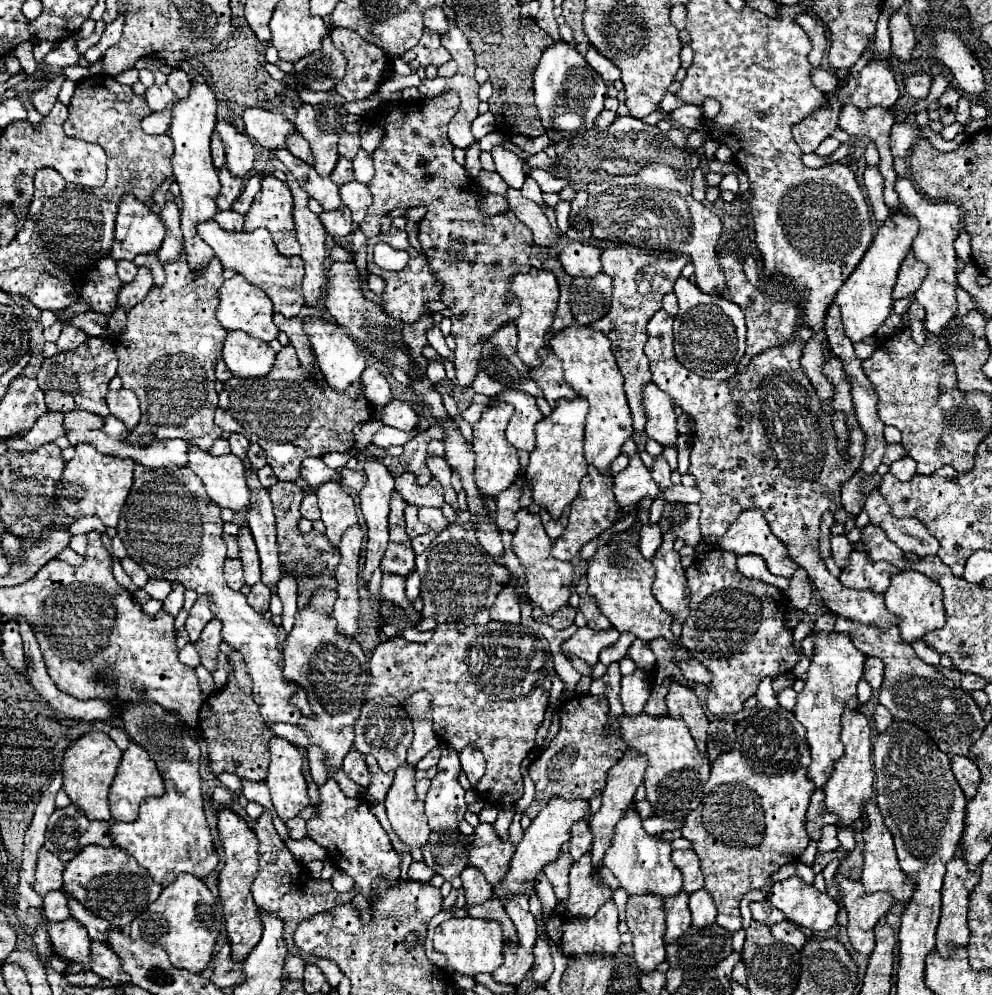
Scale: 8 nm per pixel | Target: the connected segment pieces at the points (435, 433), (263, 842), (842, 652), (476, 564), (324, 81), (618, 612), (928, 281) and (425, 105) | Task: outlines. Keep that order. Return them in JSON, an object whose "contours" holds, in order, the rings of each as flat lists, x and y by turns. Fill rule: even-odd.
{"contours":[[[434,422,428,430,424,430,420,436,416,436,414,440,410,440,404,446,402,456,388,456,388,458,380,458,380,462,384,462,388,466,388,470,392,474,402,474,402,472,412,472,416,474,416,480,420,486,426,486,432,480,432,474,428,472,428,466,424,464,426,460,426,448,430,440,444,440,444,428,442,424]],[[264,810,258,820,254,820,254,834,260,840,260,872,252,884,252,894,254,902,260,910,260,914,274,914,284,922,284,942,290,952,300,952,294,946,292,934,296,930,296,924,304,918,310,918,316,912,326,912,332,910,338,904,346,904,352,900,352,896,358,892,358,886,354,886,354,892,334,892,330,880,314,880,306,876,304,866,292,856,284,840,278,836,274,824,272,824,272,814],[304,880,304,884,302,884]],[[818,632,812,664,808,668,808,678,804,690,796,698,796,720,806,728,806,740,812,752,812,764,808,768,808,778,814,782,816,788,822,788,832,774,832,768,840,756,844,756,844,746,840,742,840,718,844,708,858,708,856,700,856,684,864,674,864,660,862,652,856,652,854,644,848,636,838,632]],[[458,510,458,522,442,530,436,540,416,556,416,572,422,578,422,600,424,618,436,618,444,622,464,624,488,624,490,608,496,600,496,592,508,586,510,572,504,564,496,564,476,540,476,522,470,510]],[[328,38,328,50,316,50,310,56,302,58,302,70,294,74,284,76,284,84,290,90,332,90,336,86,336,80,344,76,346,60,344,56,334,48,332,40]],[[614,540,600,546,588,562,586,580,588,594,596,600,600,612,612,622,618,632,632,632,642,642,650,642,658,636,664,636,670,642,674,640,670,632,672,616,662,610,662,606,650,592,654,580,654,566,642,556,638,546,624,540]],[[898,178,896,180,896,192,898,192,900,202,906,208,906,212,910,216,914,216,920,224,920,232,912,242,912,252,918,260,926,262,928,274,926,274,922,286,916,290,914,296,926,310,926,320,924,320,926,330,938,334,956,316,954,288,956,288,958,258,956,258,956,252,954,252,954,240,960,232,960,210,950,200,932,200,932,198,920,194,908,178]],[[444,92,436,98,418,98,412,102,390,102,374,114,382,128,382,142,372,154,376,174,368,188,374,196,362,232,372,238,380,234,380,218,392,208,424,206,428,212,418,222,418,240,428,258,432,274,442,282,440,300,452,312,452,336,456,340,456,382,470,386,476,372,482,342,502,324,520,316,520,304,508,284,512,276,528,272,532,252,532,232,512,212,488,216,480,210,480,194,464,166,454,160,454,146,448,140,446,126,460,110,456,92]]]}

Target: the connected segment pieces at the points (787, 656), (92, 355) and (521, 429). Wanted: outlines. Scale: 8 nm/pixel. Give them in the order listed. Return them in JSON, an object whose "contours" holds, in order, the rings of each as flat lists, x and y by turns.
{"contours":[[[712,548,704,558,700,558,700,562,694,562,686,570,686,578,690,588,690,616,682,628,682,646,688,648,690,656,700,660,712,674,708,684,710,692,706,698,708,710,716,716,736,714,742,710,746,698,756,694,758,682,762,678,776,678,782,672,792,672,800,660,792,646,792,634,784,628,784,608,788,604,786,596,766,582,742,576,736,568,736,556,720,548]],[[88,338,72,352,58,352,52,358,46,358,38,372,40,390,46,396,48,410,66,412,66,410,88,410,106,416,106,392,108,382,116,376,118,360,114,342,108,338]],[[512,390,512,392,502,392,500,396,490,398,490,402,492,404,506,402,514,406,514,414,506,428,506,440,514,448,532,452,534,450,534,424,544,418,536,406,536,398,532,398,526,392]]]}

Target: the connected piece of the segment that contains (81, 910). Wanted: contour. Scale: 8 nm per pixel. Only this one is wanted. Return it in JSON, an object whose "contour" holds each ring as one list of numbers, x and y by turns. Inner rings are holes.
{"contour":[[68,896,68,898,70,898,70,914,88,930,90,938,96,940,96,942,102,942,102,944,110,946,110,944,108,944,108,928,110,928,112,924,110,924,108,920,100,920,96,914,92,914,92,912,86,910,82,904,78,904,72,896]]}

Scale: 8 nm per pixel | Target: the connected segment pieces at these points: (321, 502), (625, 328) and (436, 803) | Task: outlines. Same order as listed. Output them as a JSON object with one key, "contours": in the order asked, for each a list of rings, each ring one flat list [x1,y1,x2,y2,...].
{"contours":[[[338,482,322,484,316,494,318,494,318,506,322,510,322,522,326,526,326,536,334,546,338,546,342,534,358,524,354,500,350,494,342,490]],[[606,248,602,252,602,272,614,280,614,294,612,306,606,316,592,322,592,330,602,332,612,342,612,352,616,356,618,368,624,376,624,392,626,400,632,410,634,430,638,434,644,432,646,426,646,412,642,406,642,390,644,384,652,382,652,372,648,366,648,356,644,354,646,344,646,324,648,320,662,308,662,298,674,290,674,282,680,278,682,268,690,262,690,256,676,256,676,258,658,258,650,254,642,254,628,248]],[[442,746,442,758,438,762,438,774,432,778,432,786,424,800,428,826,432,832,440,834,444,830,456,830,466,814,464,788,458,782,460,760,454,748]]]}

